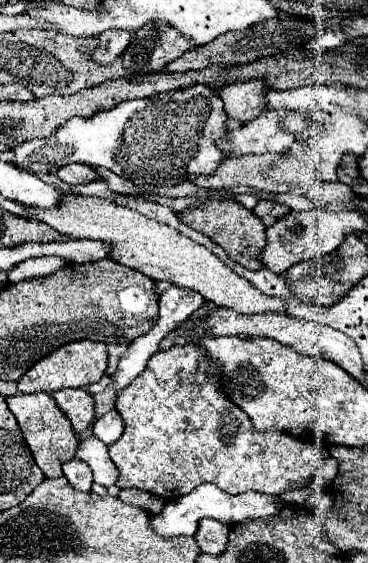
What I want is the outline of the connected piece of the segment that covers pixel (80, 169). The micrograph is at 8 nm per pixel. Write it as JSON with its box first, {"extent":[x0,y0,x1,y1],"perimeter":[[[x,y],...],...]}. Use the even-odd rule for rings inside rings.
{"extent":[56,164,98,184],"perimeter":[[[70,164],[56,170],[56,176],[66,184],[88,184],[98,180],[98,174],[86,164]]]}

